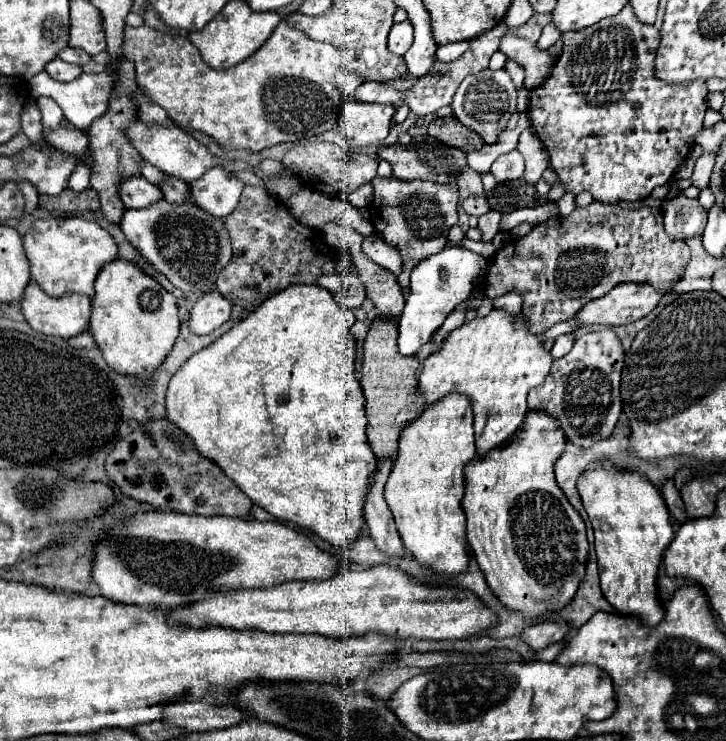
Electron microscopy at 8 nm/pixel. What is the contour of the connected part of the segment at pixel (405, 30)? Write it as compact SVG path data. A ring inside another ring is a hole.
M402 21L402 23L394 23L388 35L388 49L394 55L404 55L410 45L412 45L412 25L410 21Z

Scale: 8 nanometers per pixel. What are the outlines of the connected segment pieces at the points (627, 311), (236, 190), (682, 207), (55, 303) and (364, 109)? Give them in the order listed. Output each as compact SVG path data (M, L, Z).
M620 283L604 297L588 301L572 317L578 325L568 335L576 337L578 331L590 329L592 325L628 325L628 323L634 323L640 317L648 315L658 305L660 299L662 299L662 293L656 293L656 289L648 289L648 285Z
M212 167L200 181L192 181L194 203L212 217L226 219L238 205L244 183L222 167Z
M676 197L666 205L664 211L664 229L668 237L688 239L704 233L706 225L706 209L698 203L698 199Z
M36 281L28 283L28 291L24 293L22 299L22 313L26 317L26 321L30 323L30 327L38 333L44 335L52 335L52 337L60 337L60 339L72 339L80 333L84 333L90 327L90 315L92 315L92 301L88 297L48 297L38 285Z
M348 99L342 107L338 129L352 147L382 145L388 137L394 107L386 105L360 105Z

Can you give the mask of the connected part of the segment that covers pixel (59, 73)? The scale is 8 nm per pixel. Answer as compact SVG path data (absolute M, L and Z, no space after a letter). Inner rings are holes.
M58 57L52 63L46 65L46 71L48 71L48 75L52 79L56 79L60 83L70 83L70 81L74 81L74 79L78 79L82 75L82 69L78 65L68 65Z

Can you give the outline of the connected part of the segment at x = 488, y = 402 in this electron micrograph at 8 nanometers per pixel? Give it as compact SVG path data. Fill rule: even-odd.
M492 311L482 319L464 323L426 359L418 377L418 395L426 405L434 405L448 393L466 395L474 411L476 455L486 457L522 425L528 413L526 395L530 389L544 385L550 365L550 353L542 349L536 335L528 333L522 315L512 317L504 311Z

